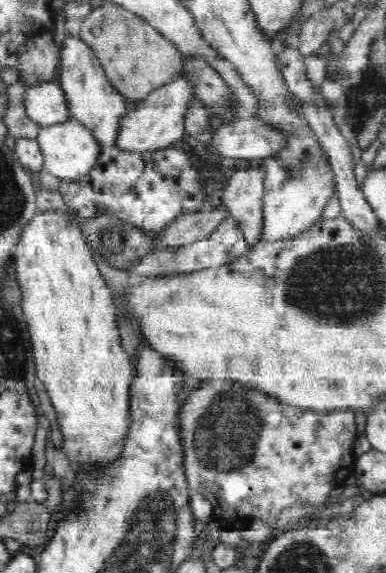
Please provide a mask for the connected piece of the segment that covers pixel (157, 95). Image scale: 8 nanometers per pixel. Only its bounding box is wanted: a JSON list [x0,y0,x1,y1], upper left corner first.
[112,76,194,154]

